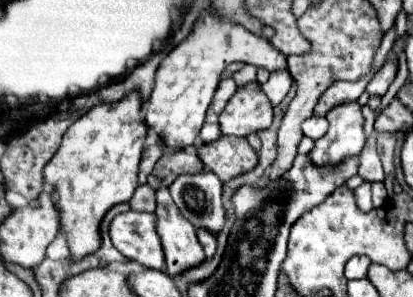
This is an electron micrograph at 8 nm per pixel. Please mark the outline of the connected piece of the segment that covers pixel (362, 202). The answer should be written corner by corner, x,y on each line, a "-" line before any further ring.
363,183
361,187
355,189
355,199
357,199
357,207
361,211
371,211
373,203
371,203
371,185

